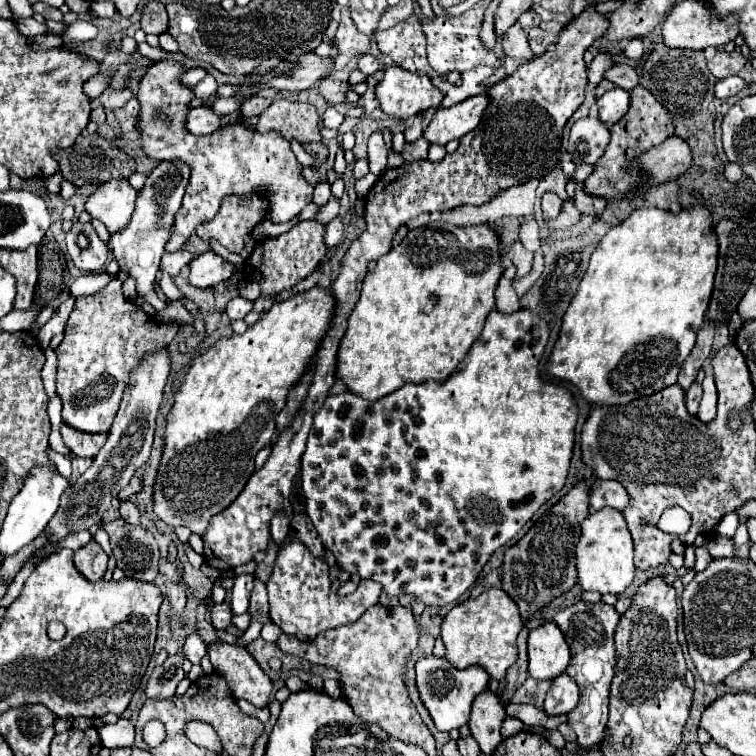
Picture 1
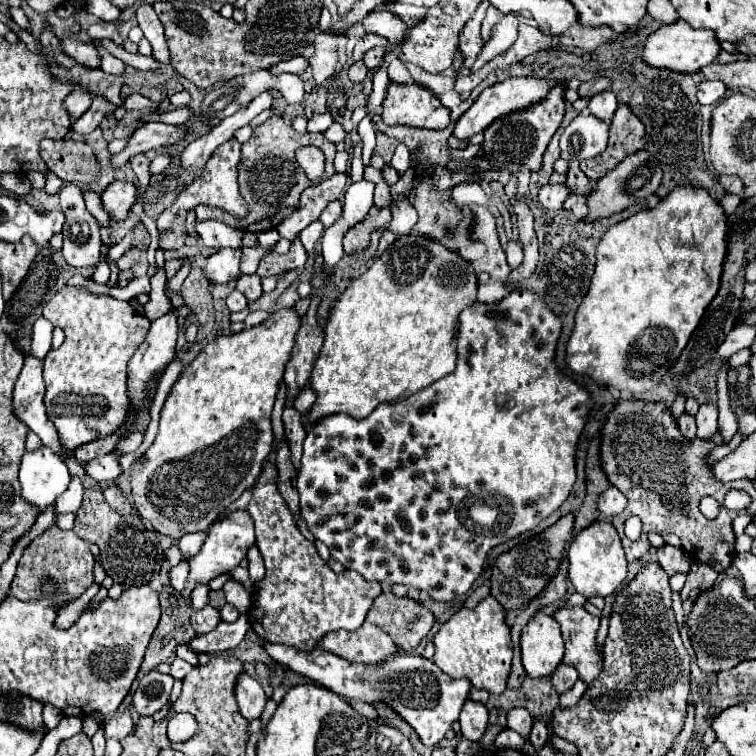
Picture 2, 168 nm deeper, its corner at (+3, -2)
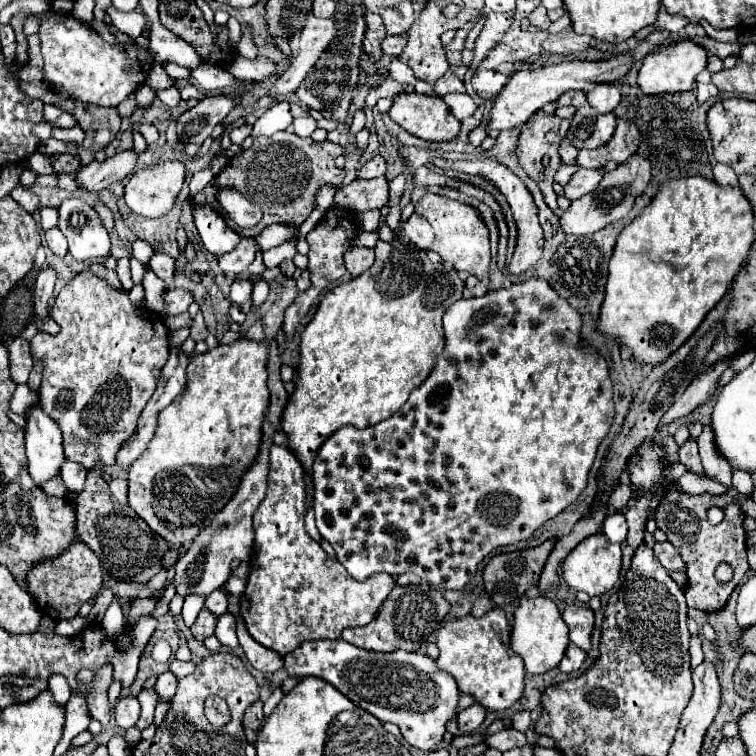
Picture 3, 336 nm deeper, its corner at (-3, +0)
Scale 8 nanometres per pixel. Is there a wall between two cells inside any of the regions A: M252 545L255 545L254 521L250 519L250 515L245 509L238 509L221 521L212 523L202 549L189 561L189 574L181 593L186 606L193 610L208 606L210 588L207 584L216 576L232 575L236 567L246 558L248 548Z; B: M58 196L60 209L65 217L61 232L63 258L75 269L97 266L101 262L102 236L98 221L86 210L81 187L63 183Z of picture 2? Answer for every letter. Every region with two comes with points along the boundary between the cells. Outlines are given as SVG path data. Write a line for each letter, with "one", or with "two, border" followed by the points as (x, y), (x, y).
A: two, border (206, 585), (198, 584), (192, 590), (190, 599), (193, 608)
B: one

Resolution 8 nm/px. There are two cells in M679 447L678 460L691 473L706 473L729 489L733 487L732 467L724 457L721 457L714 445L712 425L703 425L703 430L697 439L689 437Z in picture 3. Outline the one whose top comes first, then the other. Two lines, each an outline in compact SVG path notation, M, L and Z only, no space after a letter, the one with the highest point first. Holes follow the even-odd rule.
M703 425L703 430L697 438L701 465L704 467L704 473L711 478L716 478L726 487L731 489L732 484L732 467L721 457L714 445L712 425Z
M689 437L688 440L684 441L679 447L679 462L684 464L691 473L703 474L704 467L701 465L697 439Z

